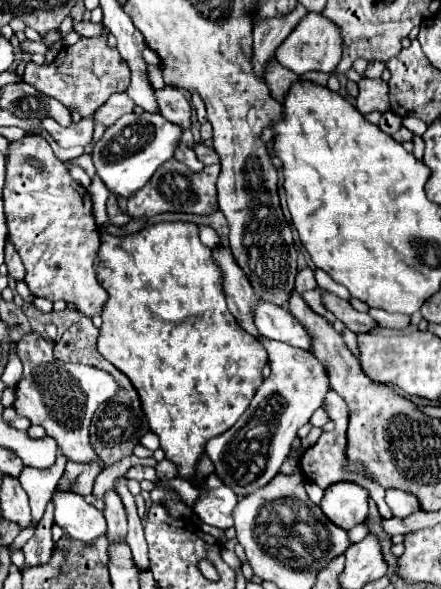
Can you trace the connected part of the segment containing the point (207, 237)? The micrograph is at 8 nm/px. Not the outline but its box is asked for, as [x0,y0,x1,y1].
[199,226,219,248]

